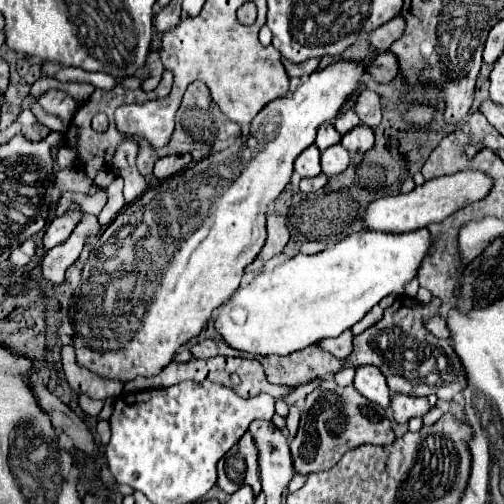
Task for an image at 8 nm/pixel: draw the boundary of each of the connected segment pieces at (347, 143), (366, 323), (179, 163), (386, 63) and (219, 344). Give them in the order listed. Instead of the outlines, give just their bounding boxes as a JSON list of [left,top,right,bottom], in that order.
[[340,123,374,153],[351,305,384,335],[154,155,190,181],[366,49,400,83],[190,339,232,359]]

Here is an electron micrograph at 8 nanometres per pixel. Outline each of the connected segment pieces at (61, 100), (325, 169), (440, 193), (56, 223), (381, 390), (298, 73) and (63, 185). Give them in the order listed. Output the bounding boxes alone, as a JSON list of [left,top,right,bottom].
[[38,89,78,121],[322,145,350,177],[360,171,492,233],[42,205,80,249],[354,365,390,407],[284,59,318,77],[56,169,96,193]]

